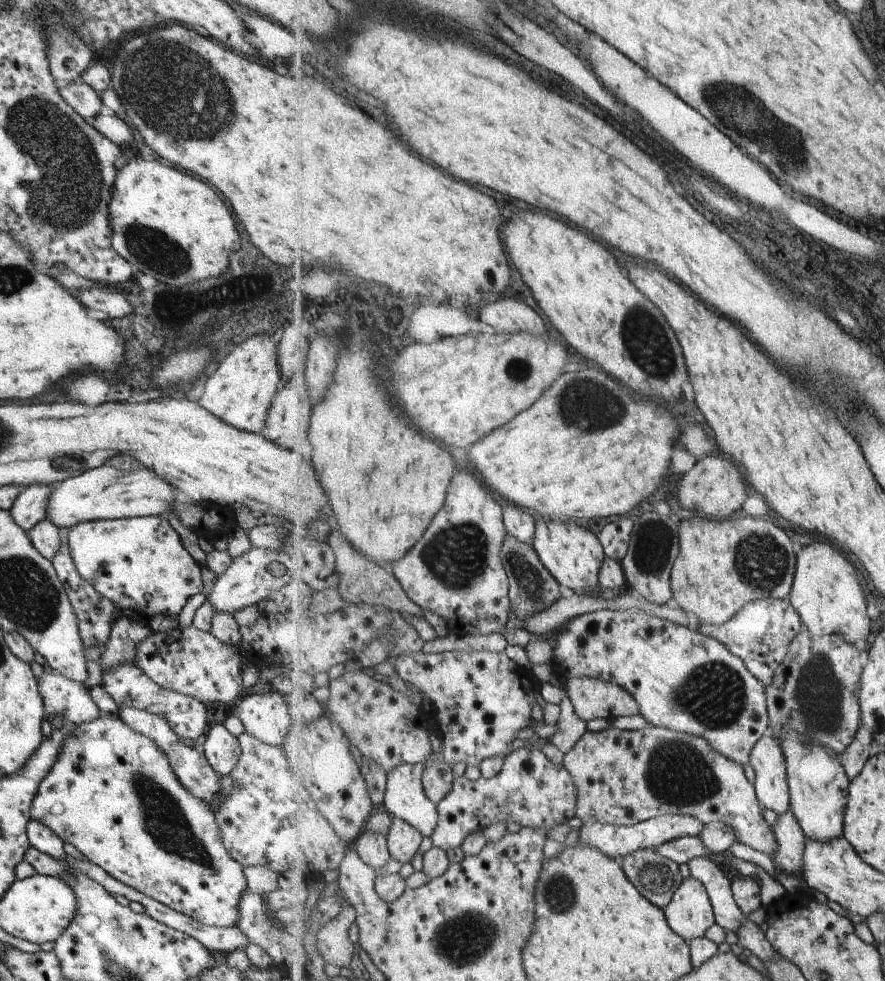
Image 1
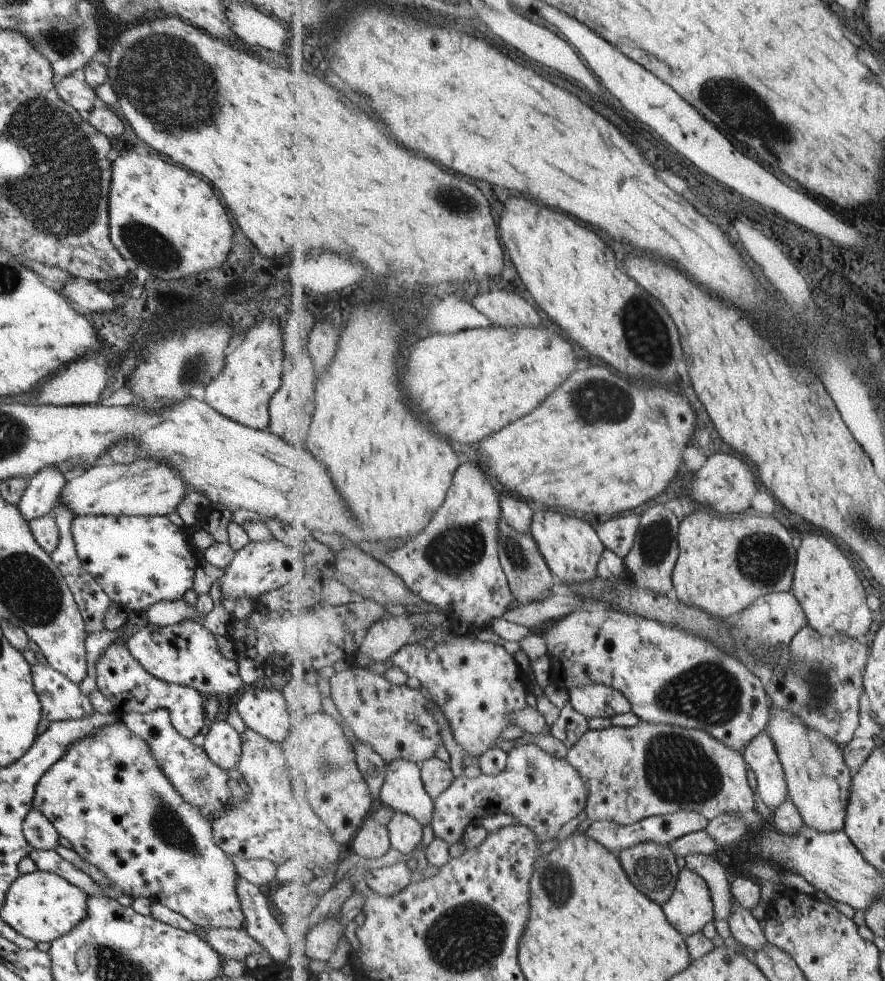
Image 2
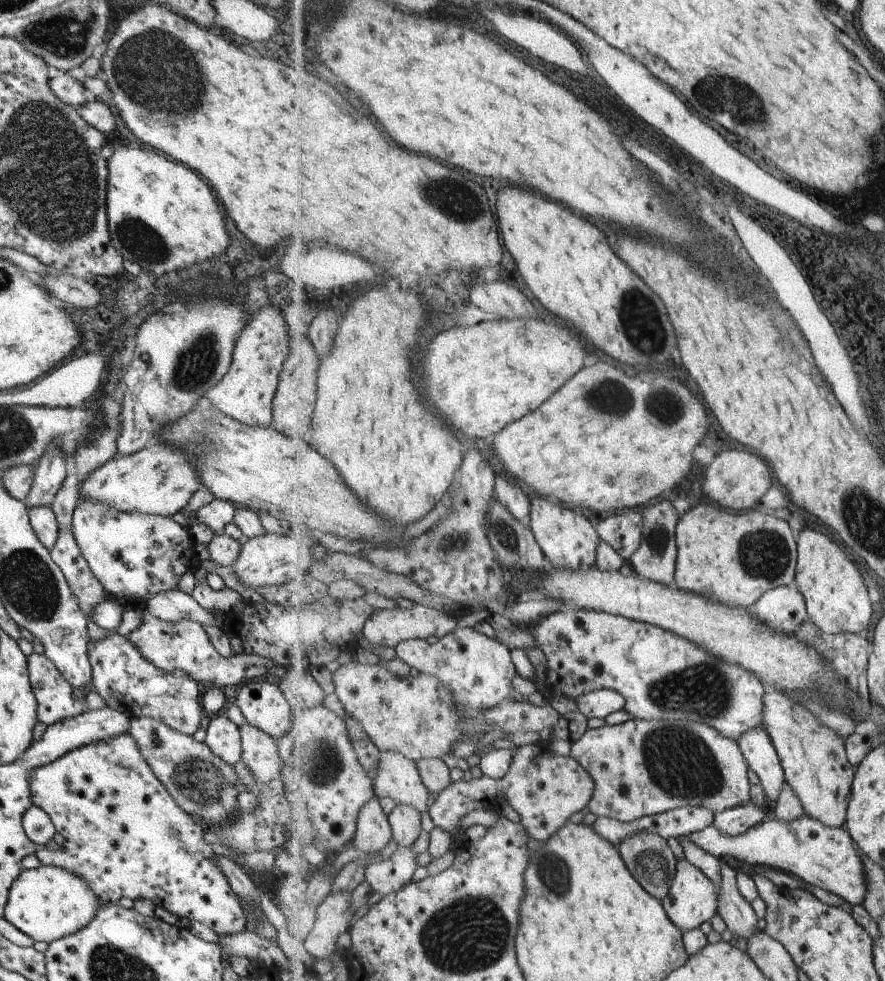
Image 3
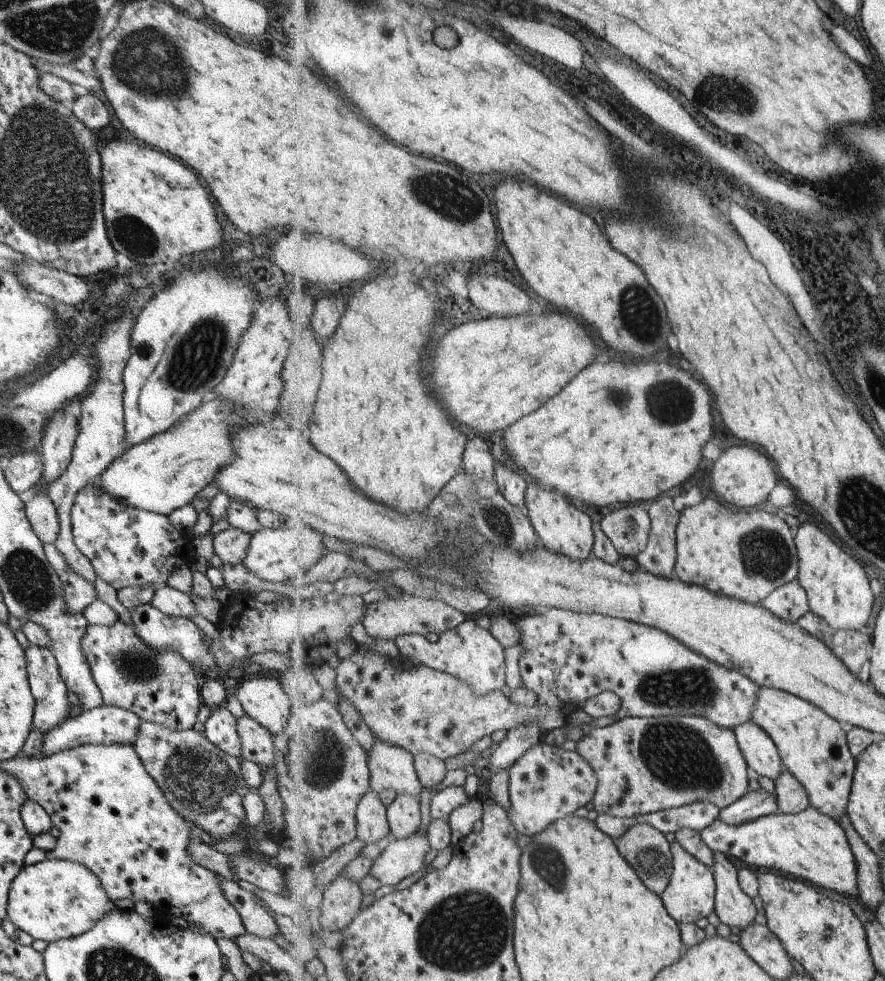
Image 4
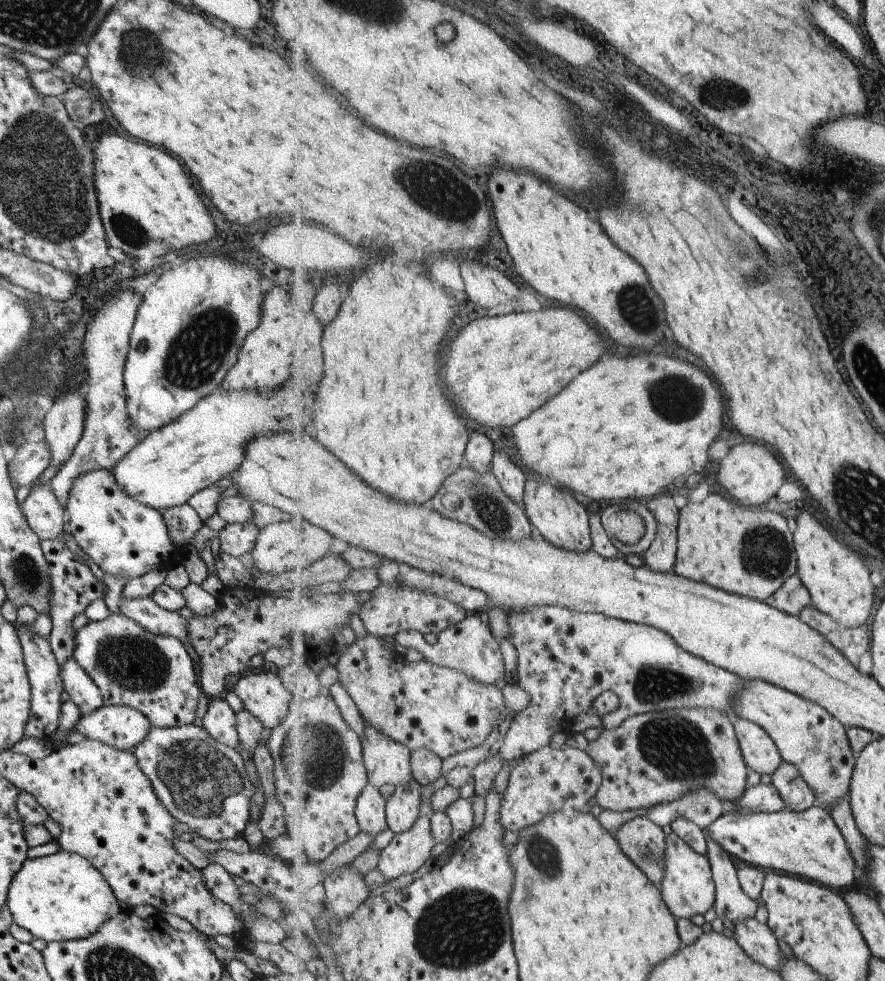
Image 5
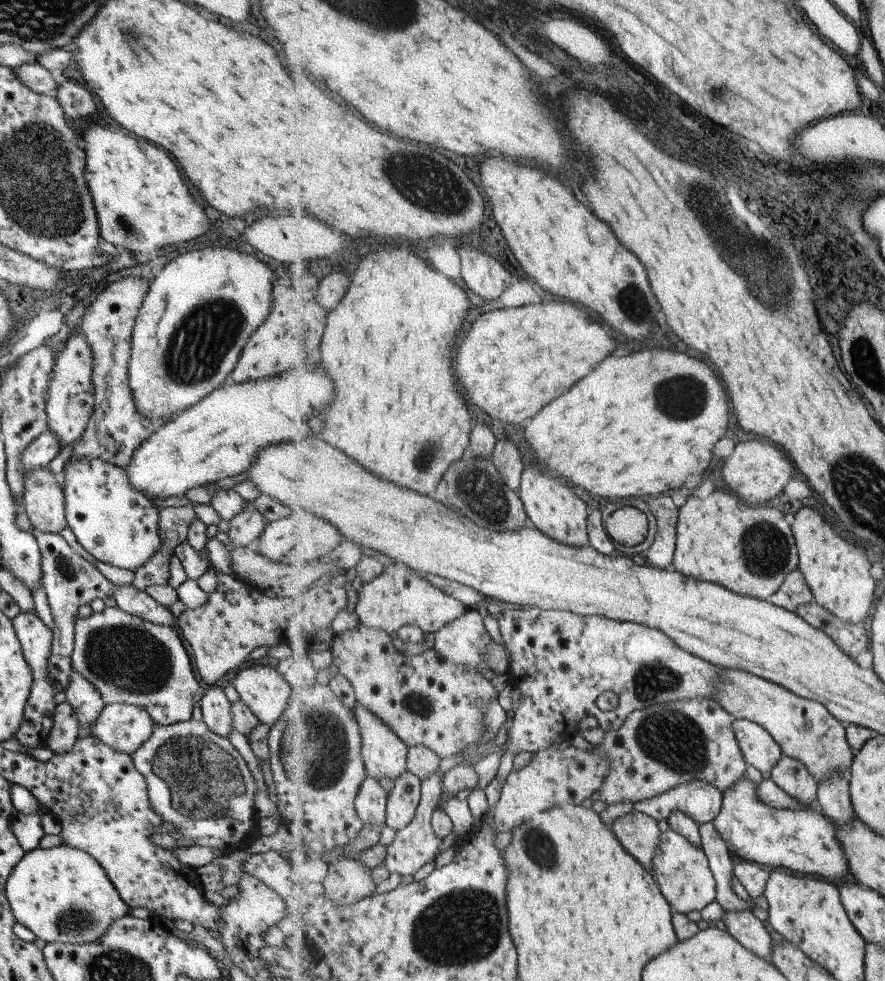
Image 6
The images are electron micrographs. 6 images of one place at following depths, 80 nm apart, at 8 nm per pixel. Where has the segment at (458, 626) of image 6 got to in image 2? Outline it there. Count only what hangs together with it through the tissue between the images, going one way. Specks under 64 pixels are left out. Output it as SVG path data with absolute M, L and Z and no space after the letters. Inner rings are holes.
M472 633L452 636L428 650L419 643L409 643L392 659L407 677L417 678L431 693L448 720L454 741L473 759L474 764L489 748L504 747L500 736L513 722L511 714L527 708L530 686L515 656L499 644L474 639Z

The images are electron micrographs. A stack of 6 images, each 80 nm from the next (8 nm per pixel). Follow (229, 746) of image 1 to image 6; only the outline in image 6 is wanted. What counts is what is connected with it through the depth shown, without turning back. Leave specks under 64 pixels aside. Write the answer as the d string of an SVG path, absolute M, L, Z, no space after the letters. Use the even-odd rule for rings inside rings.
M216 685L206 686L199 700L202 721L211 732L225 738L226 734L233 728L230 702L225 697L223 688Z

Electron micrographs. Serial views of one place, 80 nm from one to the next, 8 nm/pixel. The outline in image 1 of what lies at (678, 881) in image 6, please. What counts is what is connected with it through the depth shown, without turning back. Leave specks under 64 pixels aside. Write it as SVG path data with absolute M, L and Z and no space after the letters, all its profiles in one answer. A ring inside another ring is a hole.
M691 875L685 878L664 909L664 914L673 932L689 944L699 937L705 937L705 932L716 924L708 889Z

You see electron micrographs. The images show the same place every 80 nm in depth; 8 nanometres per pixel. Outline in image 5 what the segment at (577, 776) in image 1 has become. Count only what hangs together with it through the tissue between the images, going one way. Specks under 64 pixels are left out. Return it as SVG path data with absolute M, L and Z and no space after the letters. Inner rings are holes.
M695 707L695 708L676 708L667 711L653 711L646 713L639 713L630 716L621 726L614 729L603 729L601 736L596 741L589 743L586 750L589 756L593 757L601 766L604 776L604 783L601 784L600 790L596 794L597 803L603 809L611 809L614 811L630 811L633 809L648 809L659 803L665 801L674 801L684 797L685 793L689 791L699 791L709 789L715 792L722 798L727 806L735 804L747 792L747 776L749 776L749 766L746 763L744 752L742 751L740 740L736 735L735 720L733 716L729 716L723 711L718 711L716 708Z

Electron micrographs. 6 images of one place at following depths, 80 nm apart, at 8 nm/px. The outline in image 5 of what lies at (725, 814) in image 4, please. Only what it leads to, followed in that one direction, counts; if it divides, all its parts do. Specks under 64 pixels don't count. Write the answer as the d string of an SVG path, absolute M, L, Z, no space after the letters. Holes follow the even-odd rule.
M771 782L768 784L759 783L749 787L747 792L735 804L735 807L744 811L759 811L774 813L785 809L786 802L777 790L777 787Z

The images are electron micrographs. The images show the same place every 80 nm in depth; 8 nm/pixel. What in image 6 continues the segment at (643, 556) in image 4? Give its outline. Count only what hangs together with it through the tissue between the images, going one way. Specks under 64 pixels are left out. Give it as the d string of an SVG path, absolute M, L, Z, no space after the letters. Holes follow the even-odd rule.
M671 494L650 497L646 499L649 508L658 520L656 539L646 552L645 558L651 565L659 568L668 568L673 564L678 537L679 508Z

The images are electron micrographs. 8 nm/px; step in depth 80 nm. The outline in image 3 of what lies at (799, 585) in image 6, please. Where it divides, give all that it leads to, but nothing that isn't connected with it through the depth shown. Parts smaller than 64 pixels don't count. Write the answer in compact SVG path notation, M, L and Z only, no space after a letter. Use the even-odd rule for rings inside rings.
M797 584L766 592L751 608L752 613L774 631L790 635L810 618L808 605Z

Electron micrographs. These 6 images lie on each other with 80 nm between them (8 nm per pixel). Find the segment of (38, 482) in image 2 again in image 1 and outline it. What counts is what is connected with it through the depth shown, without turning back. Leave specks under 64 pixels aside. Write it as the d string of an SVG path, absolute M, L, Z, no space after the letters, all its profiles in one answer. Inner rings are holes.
M33 483L20 489L20 493L9 508L17 528L27 532L45 519L46 506L53 485Z

